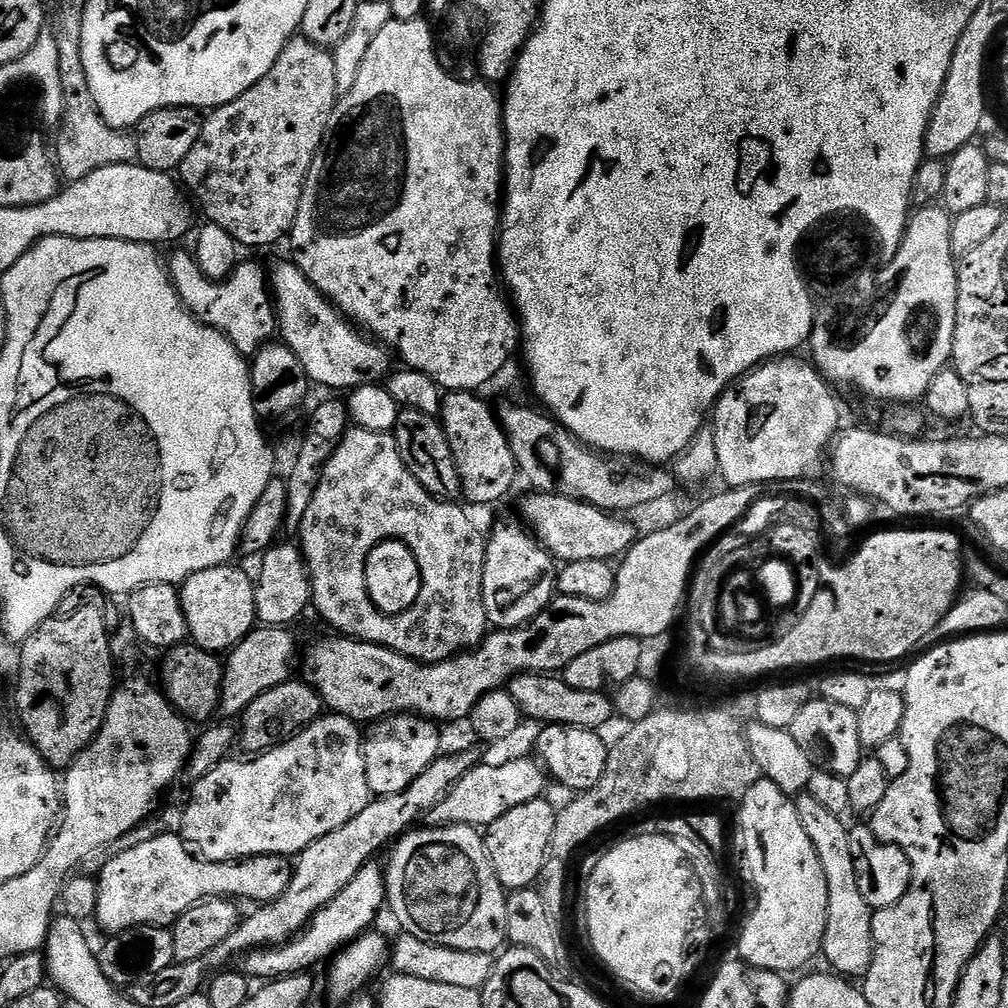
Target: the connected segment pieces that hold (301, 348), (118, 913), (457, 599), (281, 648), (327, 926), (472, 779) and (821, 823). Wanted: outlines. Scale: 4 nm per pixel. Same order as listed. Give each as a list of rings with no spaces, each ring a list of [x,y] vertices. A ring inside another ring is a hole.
[[[295,262],[287,263],[278,265],[273,272],[270,272],[270,291],[276,306],[278,336],[287,348],[294,350],[294,355],[297,356],[298,362],[302,362],[302,370],[306,370],[309,381],[313,385],[321,384],[324,388],[344,388],[343,390],[361,388],[367,384],[380,384],[394,368],[389,349],[379,342],[373,342],[363,331],[353,327],[309,282],[306,274],[302,274],[302,270]]]
[[[179,835],[144,838],[132,849],[111,858],[101,870],[96,880],[98,902],[94,920],[108,934],[123,934],[127,928],[135,930],[141,924],[171,926],[188,908],[206,900],[208,892],[217,898],[253,900],[251,903],[256,906],[269,904],[286,894],[293,867],[287,856],[250,856],[247,860],[215,864],[191,851]]]
[[[355,426],[349,427],[348,431],[345,432],[344,437],[338,442],[338,446],[334,450],[334,454],[329,460],[324,463],[324,469],[320,475],[320,481],[318,486],[314,490],[314,496],[310,498],[310,506],[306,509],[306,518],[302,518],[300,523],[300,530],[298,533],[298,547],[301,552],[304,553],[304,561],[308,567],[308,580],[312,584],[312,599],[310,601],[311,607],[316,608],[316,612],[329,624],[332,628],[337,628],[337,633],[343,634],[349,640],[362,640],[366,644],[377,644],[383,648],[389,648],[394,650],[398,654],[408,656],[412,660],[418,660],[422,664],[437,664],[443,660],[450,660],[454,656],[460,655],[461,652],[466,652],[475,649],[477,645],[483,641],[486,633],[489,631],[490,625],[488,622],[488,615],[486,614],[486,606],[484,605],[484,595],[482,594],[482,574],[484,573],[484,545],[486,543],[485,537],[480,537],[480,532],[476,529],[476,524],[467,516],[466,513],[460,509],[461,505],[456,502],[449,502],[447,500],[439,500],[434,498],[425,488],[420,485],[418,478],[414,478],[414,474],[410,474],[410,470],[406,470],[406,462],[402,462],[402,458],[398,454],[398,446],[396,445],[396,438],[392,432],[375,432],[374,430],[366,430],[365,428],[358,428]],[[378,536],[390,536],[392,542],[396,544],[406,544],[408,550],[416,550],[418,552],[434,552],[434,558],[426,560],[434,566],[430,566],[430,570],[434,570],[434,594],[440,594],[442,600],[440,604],[446,606],[446,612],[434,612],[434,622],[430,622],[428,626],[424,626],[422,634],[418,634],[414,630],[414,614],[410,610],[406,622],[402,628],[394,626],[394,618],[392,622],[388,624],[388,620],[382,618],[380,614],[380,606],[376,602],[374,606],[374,600],[370,598],[370,590],[366,594],[366,578],[368,578],[368,562],[372,558],[372,554],[378,550]]]
[[[257,627],[242,641],[237,648],[227,653],[224,664],[224,685],[220,691],[219,715],[224,718],[239,717],[266,690],[274,690],[274,686],[287,684],[293,675],[292,663],[297,663],[296,640],[287,627]]]
[[[370,862],[366,866],[362,866],[362,870],[358,870],[358,874],[354,874],[350,886],[346,886],[346,890],[342,890],[342,894],[338,894],[338,898],[334,898],[329,904],[322,906],[322,910],[318,910],[318,914],[314,914],[314,918],[300,935],[295,936],[292,940],[287,940],[284,944],[277,944],[271,948],[256,948],[247,953],[242,960],[242,963],[244,963],[242,965],[244,975],[253,981],[260,980],[256,982],[271,982],[279,980],[281,976],[298,976],[307,973],[312,970],[308,968],[322,963],[323,960],[325,962],[331,961],[345,944],[351,944],[353,940],[364,935],[375,925],[372,923],[379,918],[380,911],[385,911],[387,899],[388,891],[384,881],[383,867],[379,863],[376,865],[376,862]]]
[[[532,758],[510,761],[504,766],[488,766],[480,762],[438,801],[426,820],[434,828],[468,824],[471,828],[484,830],[489,824],[498,822],[502,814],[514,810],[514,806],[541,799],[547,784],[550,784],[550,780],[545,769]]]
[[[806,790],[795,797],[794,803],[798,810],[798,822],[802,822],[802,830],[806,830],[810,842],[814,842],[818,862],[822,862],[822,874],[826,874],[828,917],[823,959],[828,959],[832,967],[829,969],[841,977],[862,978],[870,970],[872,951],[876,948],[872,941],[874,910],[866,898],[862,898],[862,890],[858,886],[858,873],[854,871],[854,858],[850,854],[849,825],[841,817],[830,814],[830,810],[826,810],[817,800],[810,798]]]

